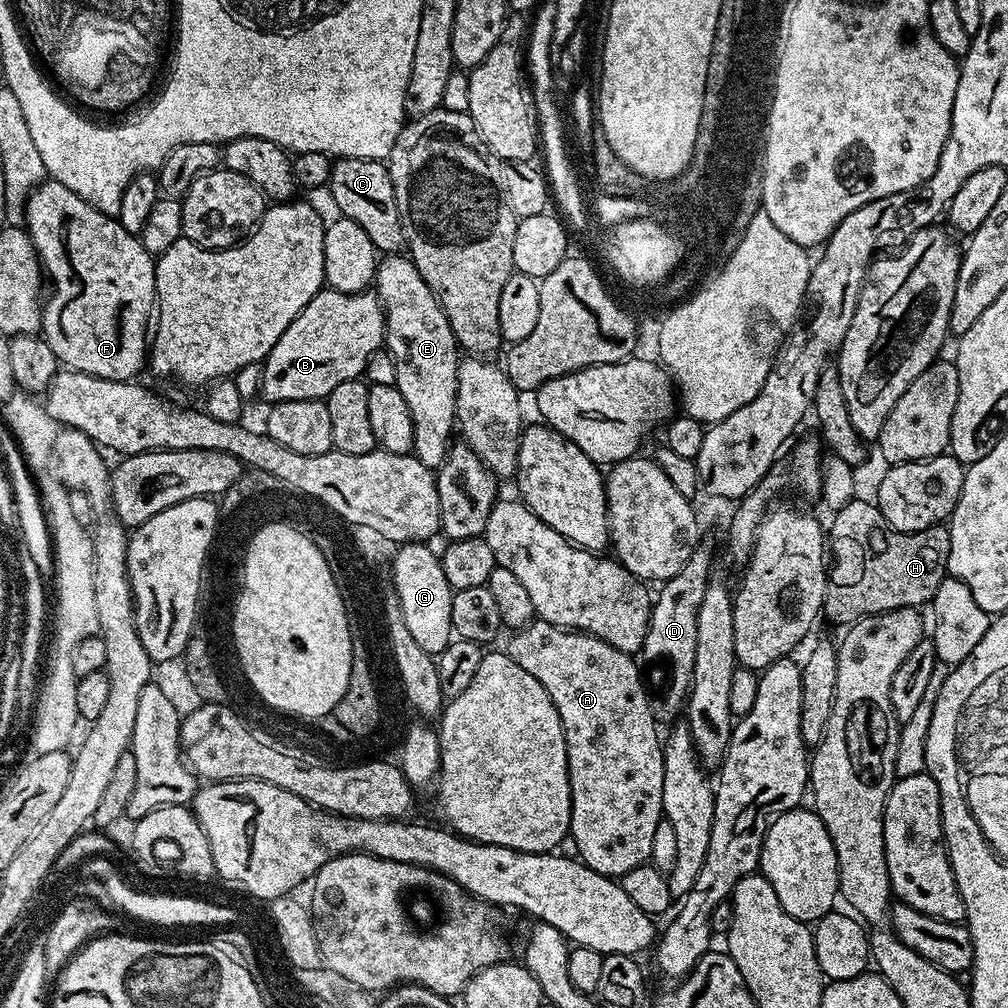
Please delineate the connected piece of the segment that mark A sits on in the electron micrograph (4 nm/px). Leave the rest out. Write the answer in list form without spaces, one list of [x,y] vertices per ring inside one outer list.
[[[539,618],[533,619],[532,623],[525,628],[519,629],[515,634],[509,636],[512,637],[508,640],[506,654],[511,660],[518,662],[518,666],[522,666],[522,670],[526,670],[526,674],[531,674],[534,678],[538,678],[538,682],[542,682],[542,686],[546,690],[546,694],[550,694],[550,698],[558,710],[558,718],[562,722],[562,730],[566,738],[570,794],[572,795],[572,827],[570,832],[575,841],[578,842],[579,859],[583,860],[586,866],[590,866],[590,870],[613,878],[625,876],[627,872],[634,870],[634,866],[649,863],[652,858],[652,847],[654,846],[654,830],[658,830],[664,814],[664,807],[662,806],[664,746],[662,732],[660,736],[659,730],[656,729],[658,721],[652,714],[650,695],[648,696],[647,690],[644,689],[644,680],[640,677],[639,666],[636,665],[637,657],[631,652],[623,652],[606,642],[602,642],[602,638],[594,638],[585,632],[573,632],[571,628],[559,628]]]

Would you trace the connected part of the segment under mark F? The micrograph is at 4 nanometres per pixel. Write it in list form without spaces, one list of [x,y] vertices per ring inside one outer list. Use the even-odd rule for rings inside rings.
[[[51,178],[38,185],[28,196],[24,224],[26,225],[28,237],[32,239],[37,252],[40,254],[43,275],[46,277],[47,283],[48,280],[52,283],[53,292],[49,296],[47,293],[42,304],[42,337],[49,344],[50,349],[53,350],[59,363],[65,369],[74,372],[85,372],[91,376],[106,378],[107,380],[132,380],[139,377],[136,375],[143,368],[146,368],[146,357],[150,352],[150,317],[153,315],[156,303],[156,261],[148,253],[146,246],[142,246],[139,236],[130,234],[125,230],[117,217],[108,216],[102,210],[90,206],[90,202],[78,198],[78,194],[74,194],[74,190],[66,190],[66,186],[62,186],[62,182]]]

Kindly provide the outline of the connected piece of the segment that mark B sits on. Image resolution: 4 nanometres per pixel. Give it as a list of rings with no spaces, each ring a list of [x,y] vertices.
[[[322,290],[316,297],[298,315],[294,318],[294,322],[290,322],[290,326],[286,326],[286,330],[282,334],[282,338],[278,338],[278,342],[274,342],[274,346],[270,350],[270,354],[262,361],[262,371],[260,373],[260,390],[259,395],[265,396],[268,402],[277,400],[324,400],[334,390],[334,386],[339,386],[341,382],[350,382],[351,380],[363,377],[368,367],[368,359],[370,354],[381,351],[384,344],[384,308],[380,305],[380,298],[375,291],[367,292],[334,292],[331,290]]]

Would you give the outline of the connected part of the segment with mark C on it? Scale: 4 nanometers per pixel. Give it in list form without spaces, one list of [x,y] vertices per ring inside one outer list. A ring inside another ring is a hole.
[[[358,158],[337,159],[326,188],[332,191],[332,200],[340,211],[337,213],[345,220],[358,222],[358,226],[370,234],[370,242],[374,242],[377,253],[396,254],[405,247],[402,222],[394,200],[394,182],[390,182],[387,163]]]

